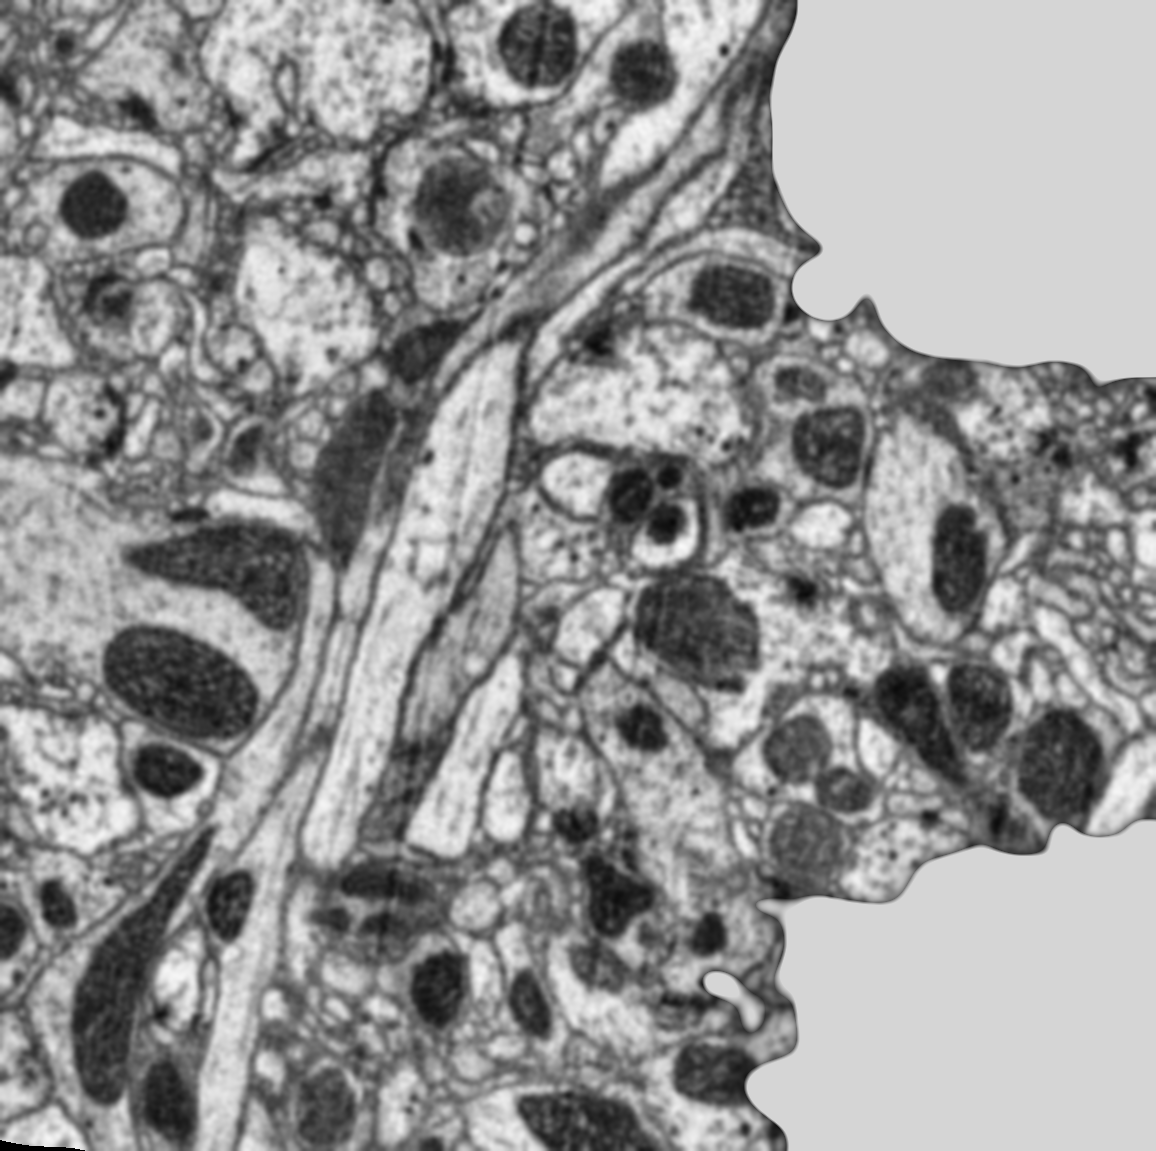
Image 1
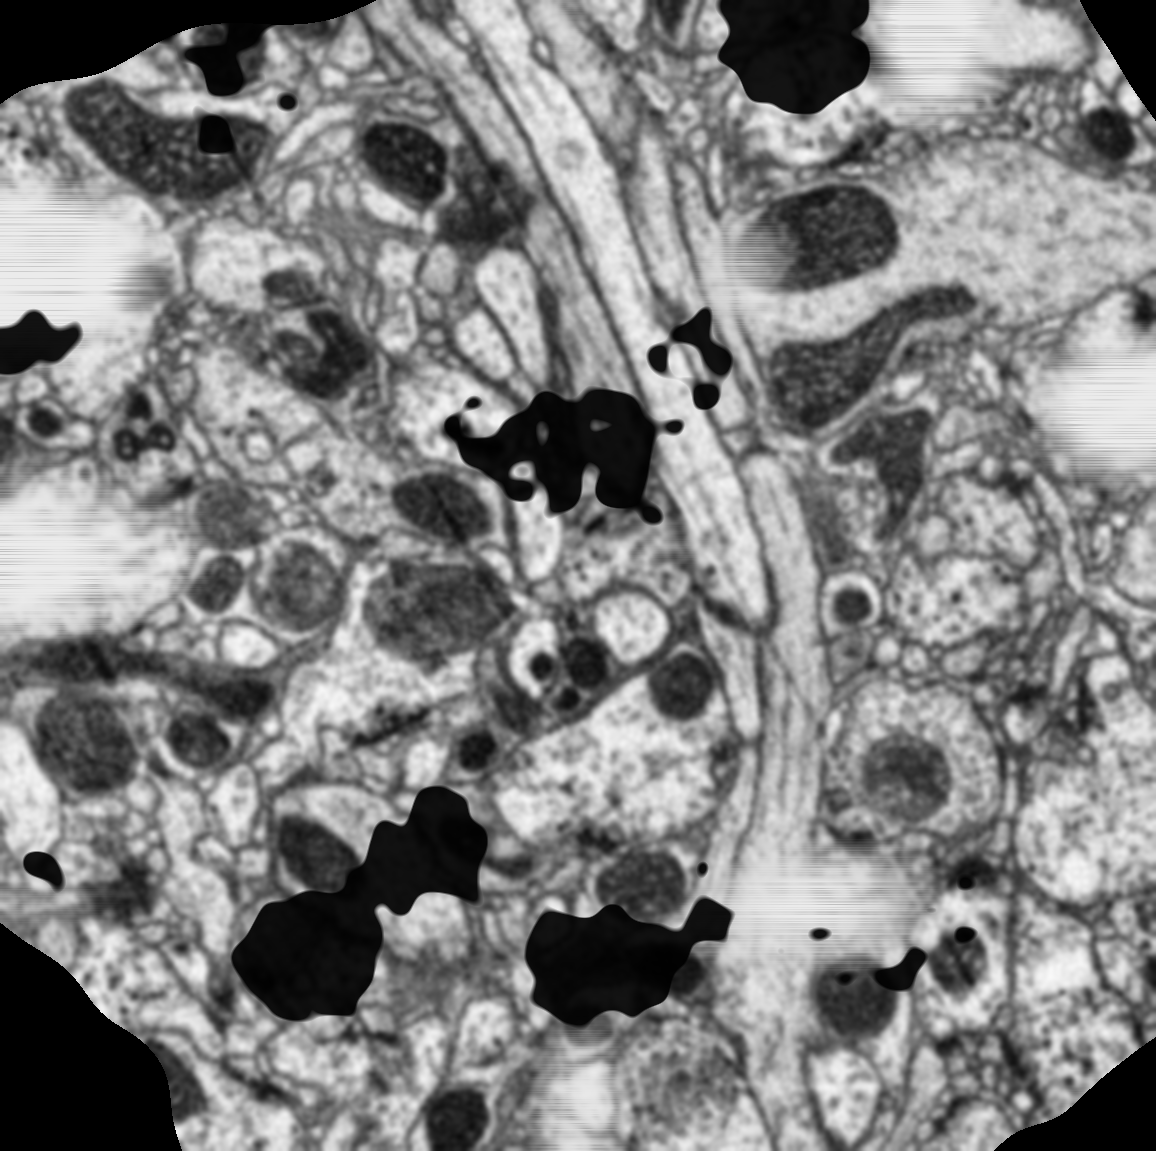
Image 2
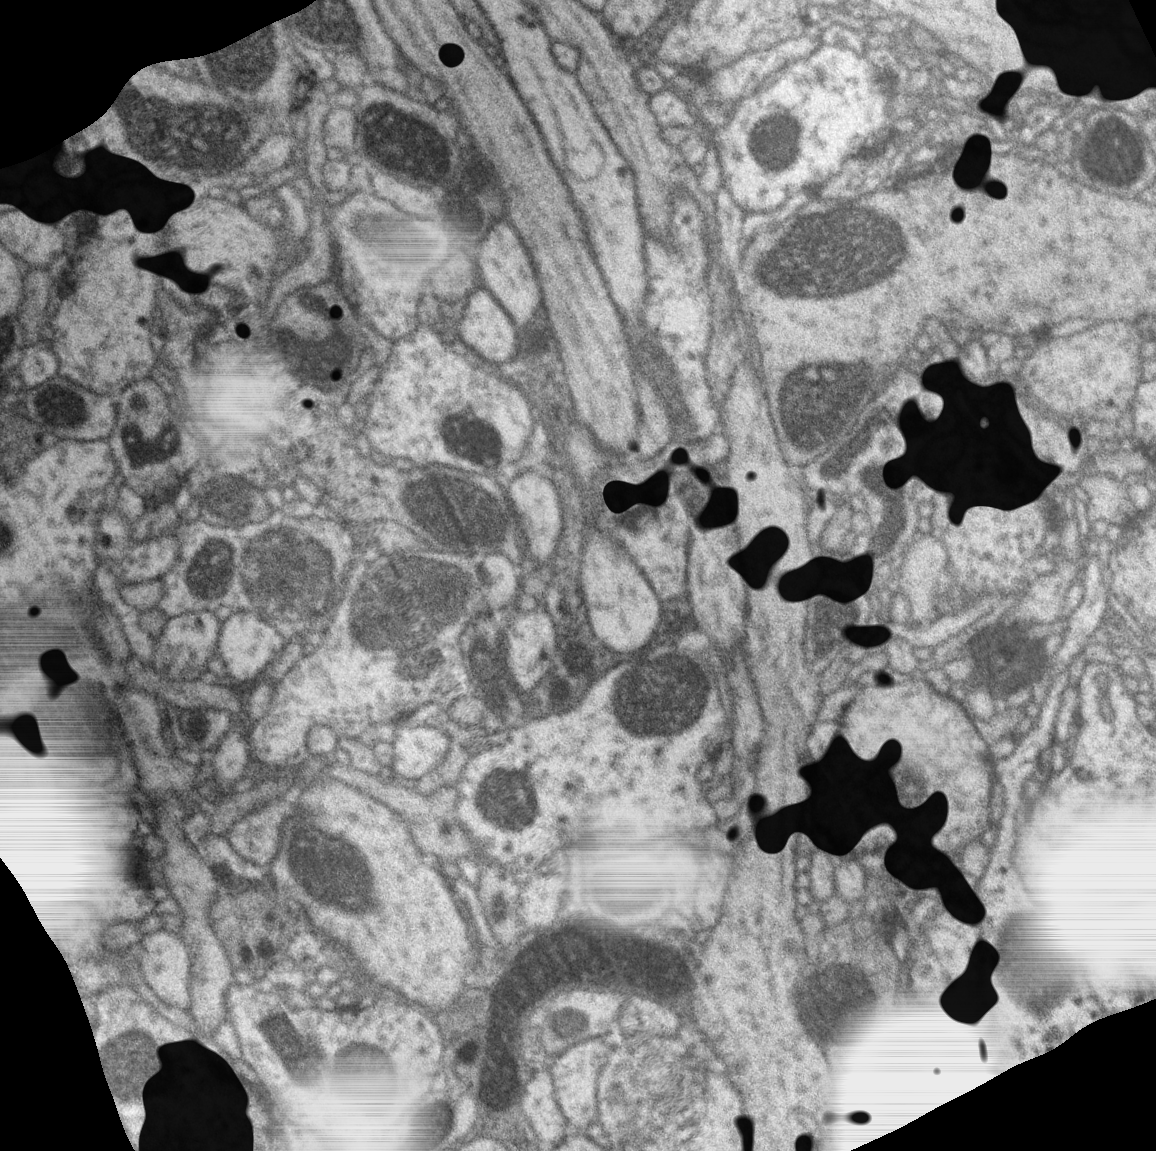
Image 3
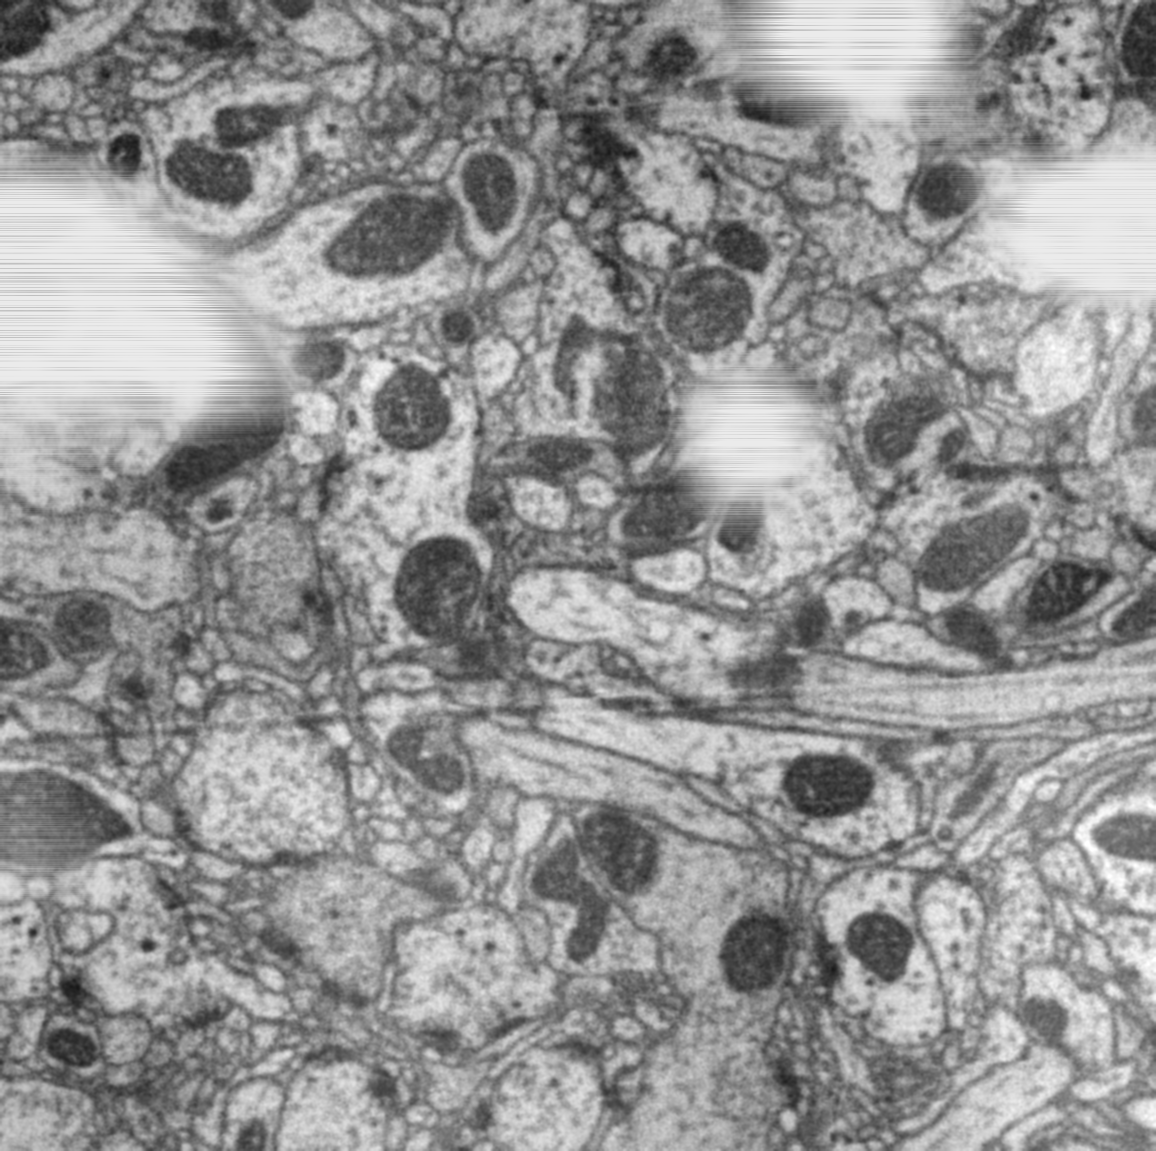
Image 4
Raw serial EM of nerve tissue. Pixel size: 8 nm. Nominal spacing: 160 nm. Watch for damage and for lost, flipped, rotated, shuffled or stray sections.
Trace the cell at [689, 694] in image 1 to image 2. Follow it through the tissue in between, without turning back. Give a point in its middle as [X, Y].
[393, 544]

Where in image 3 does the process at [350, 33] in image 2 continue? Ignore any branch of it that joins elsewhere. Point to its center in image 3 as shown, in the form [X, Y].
[349, 70]

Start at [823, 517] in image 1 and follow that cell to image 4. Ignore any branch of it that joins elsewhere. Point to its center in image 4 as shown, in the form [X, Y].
[495, 360]

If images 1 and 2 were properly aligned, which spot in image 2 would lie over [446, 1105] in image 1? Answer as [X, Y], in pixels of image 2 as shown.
[333, 87]

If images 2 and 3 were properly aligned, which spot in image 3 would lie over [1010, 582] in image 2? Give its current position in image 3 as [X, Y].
[1009, 597]

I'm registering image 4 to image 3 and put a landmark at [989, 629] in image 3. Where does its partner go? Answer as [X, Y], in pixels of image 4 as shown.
[354, 924]

